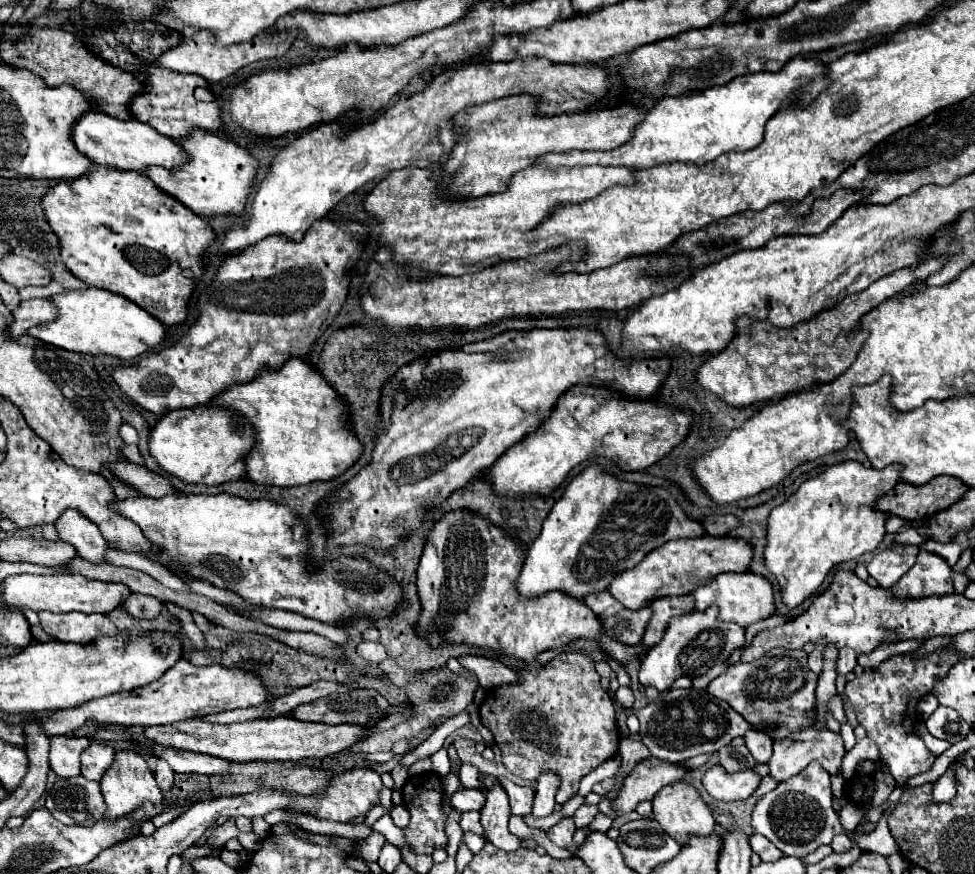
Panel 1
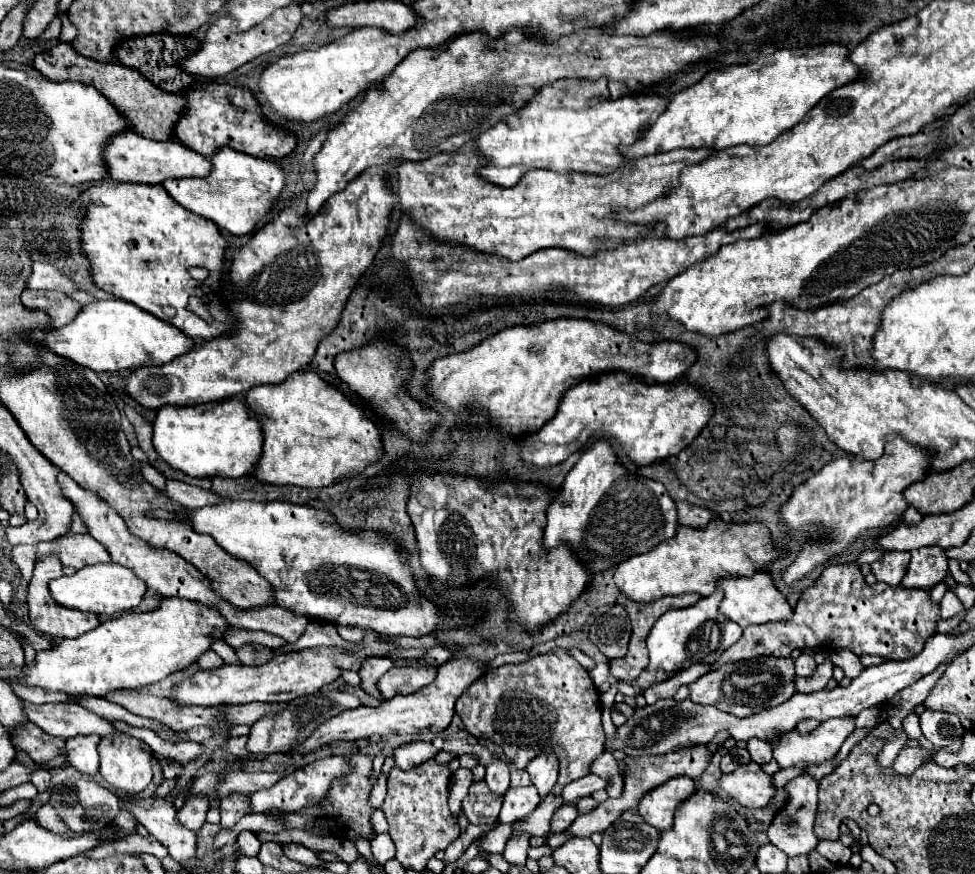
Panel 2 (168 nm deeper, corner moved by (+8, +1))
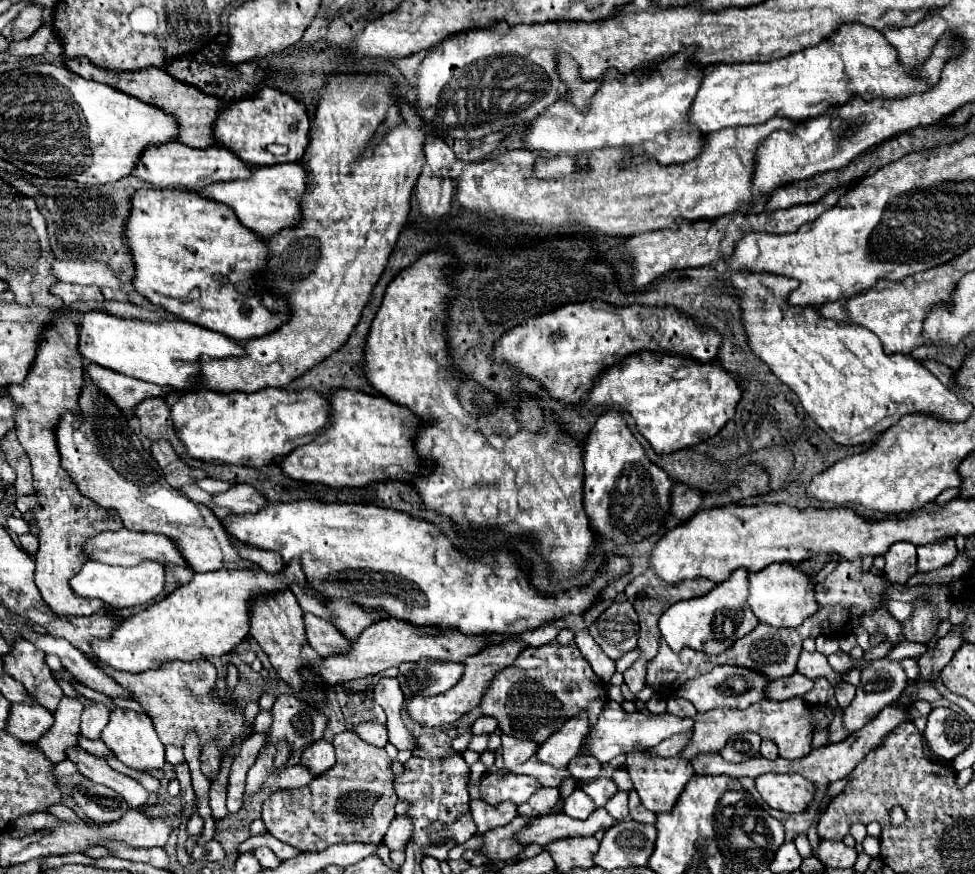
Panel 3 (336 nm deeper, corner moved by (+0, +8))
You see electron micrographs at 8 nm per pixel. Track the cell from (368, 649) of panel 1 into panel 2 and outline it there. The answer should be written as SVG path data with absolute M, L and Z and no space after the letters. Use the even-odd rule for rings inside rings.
M367 657L359 669L361 677L363 677L363 683L361 687L373 695L373 697L381 697L375 689L375 683L377 683L377 677L381 677L385 671L389 671L393 667L393 661L387 659L387 657Z

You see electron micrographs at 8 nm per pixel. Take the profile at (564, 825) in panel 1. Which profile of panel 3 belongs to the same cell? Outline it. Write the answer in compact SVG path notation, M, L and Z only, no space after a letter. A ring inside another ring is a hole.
M575 788L573 794L563 802L563 808L565 808L567 816L571 816L575 820L585 820L585 818L589 818L589 814L597 806L593 804L593 800L581 788Z

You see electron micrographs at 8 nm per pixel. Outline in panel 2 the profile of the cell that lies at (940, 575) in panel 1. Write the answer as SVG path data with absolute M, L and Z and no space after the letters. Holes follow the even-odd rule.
M919 547L911 551L911 563L901 581L903 587L933 589L947 577L947 557L941 547Z

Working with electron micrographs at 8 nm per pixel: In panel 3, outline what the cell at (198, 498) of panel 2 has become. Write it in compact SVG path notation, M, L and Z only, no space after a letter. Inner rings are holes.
M235 484L231 490L215 494L213 498L217 506L231 508L235 514L255 514L267 504L267 500L249 484Z

